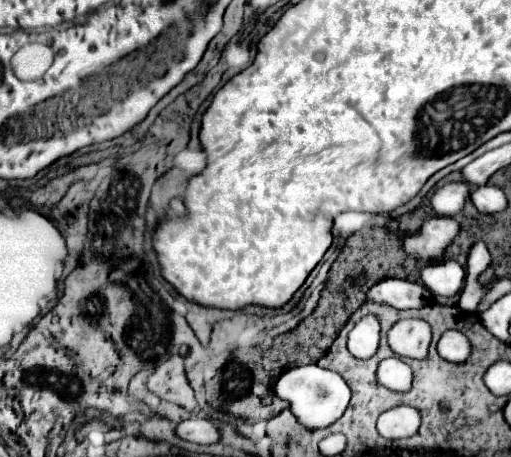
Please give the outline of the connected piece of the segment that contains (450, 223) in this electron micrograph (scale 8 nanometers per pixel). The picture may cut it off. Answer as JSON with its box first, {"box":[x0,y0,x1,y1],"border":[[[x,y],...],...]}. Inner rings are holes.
{"box":[402,217,460,263],"border":[[[428,217],[416,233],[404,237],[402,249],[416,261],[438,263],[458,237],[458,231],[460,223],[454,217]]]}

